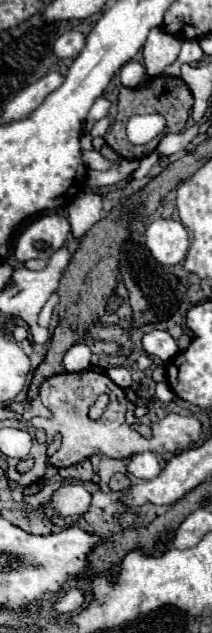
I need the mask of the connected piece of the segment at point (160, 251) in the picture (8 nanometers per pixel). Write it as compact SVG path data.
M158 218L146 228L146 246L162 266L176 266L184 260L190 238L180 222L172 218Z

